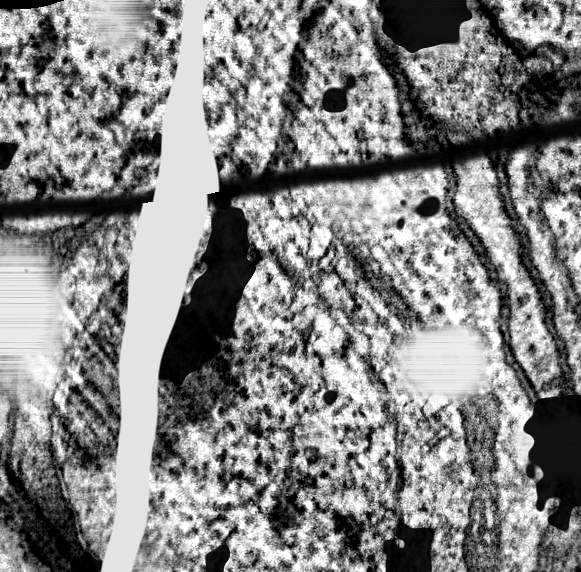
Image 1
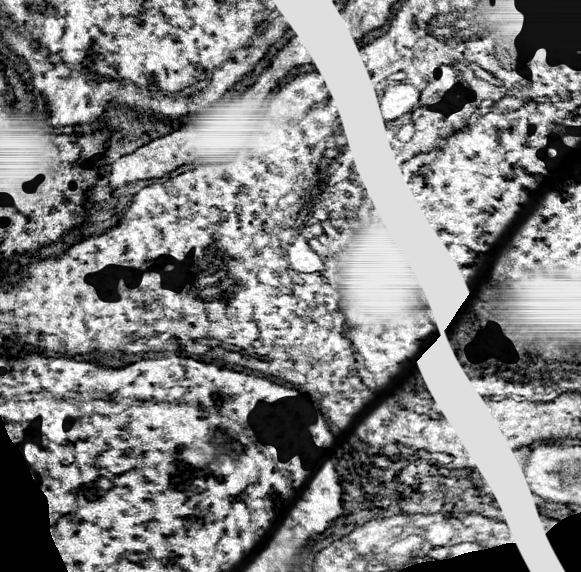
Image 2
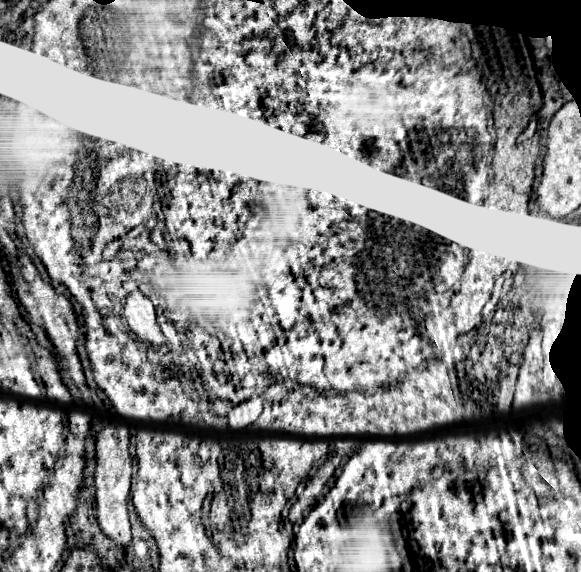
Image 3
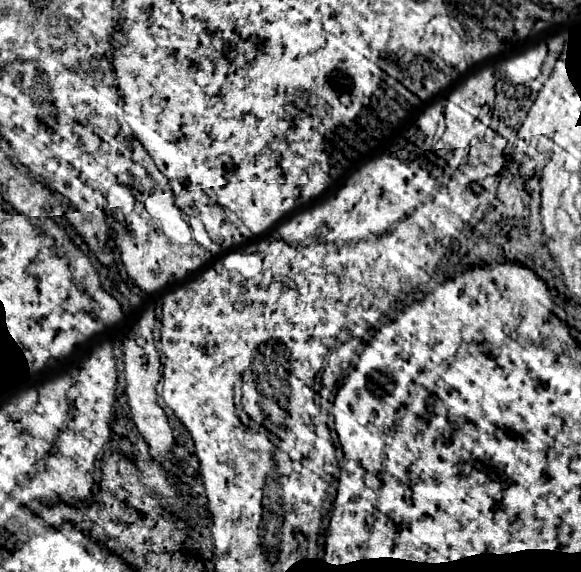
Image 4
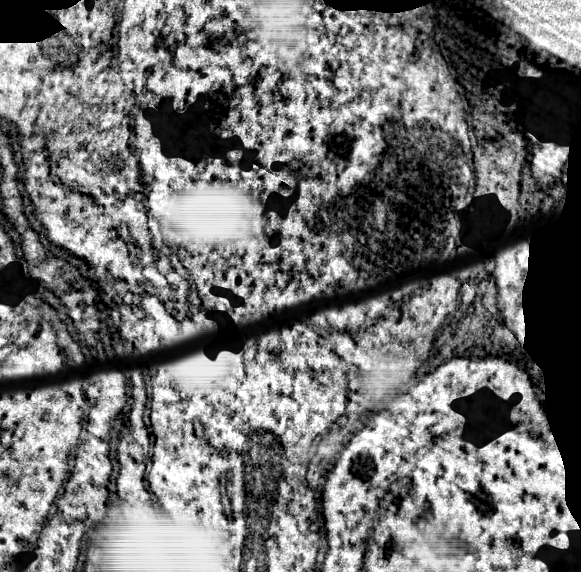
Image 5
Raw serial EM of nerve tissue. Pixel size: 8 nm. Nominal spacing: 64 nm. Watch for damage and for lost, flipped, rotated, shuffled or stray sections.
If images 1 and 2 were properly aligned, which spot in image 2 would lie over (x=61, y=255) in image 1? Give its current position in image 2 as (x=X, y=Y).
(x=354, y=445)

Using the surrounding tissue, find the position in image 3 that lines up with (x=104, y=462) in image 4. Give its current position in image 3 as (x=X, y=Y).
(x=64, y=569)

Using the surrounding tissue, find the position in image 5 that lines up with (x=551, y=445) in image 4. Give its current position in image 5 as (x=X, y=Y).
(x=526, y=520)

